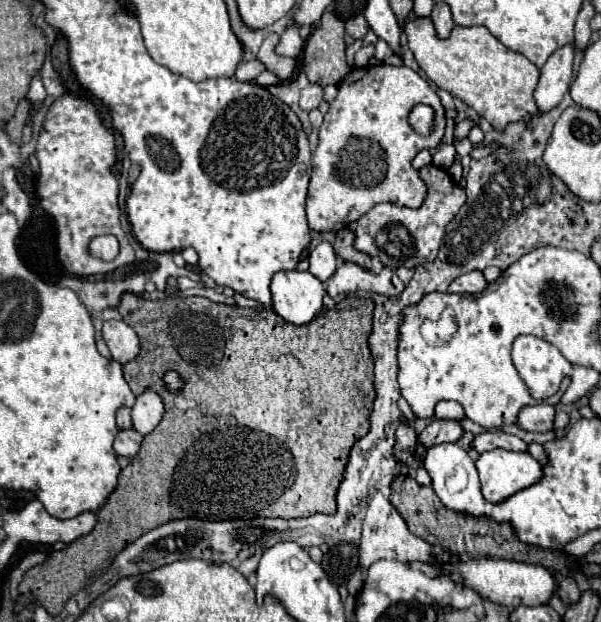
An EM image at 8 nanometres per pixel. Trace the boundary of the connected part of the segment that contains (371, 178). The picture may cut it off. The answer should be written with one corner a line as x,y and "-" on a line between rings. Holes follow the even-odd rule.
390,64
366,66
352,70
350,76
342,80
342,84
338,86
338,96
330,104
330,110
324,116
318,136
320,136
320,144
312,154
312,174
310,174
310,186
306,198
308,226
316,232
338,232
352,220
356,222
374,204
380,202
392,202
408,208
418,208
422,204
426,196
426,184
418,180
418,170
412,168
412,158
424,148
440,146
440,140
444,136
444,108
436,92
430,88
430,84
422,80
408,66
390,66
-
418,104
426,104
434,108
432,132
428,136
418,134
408,124
408,116
412,108

